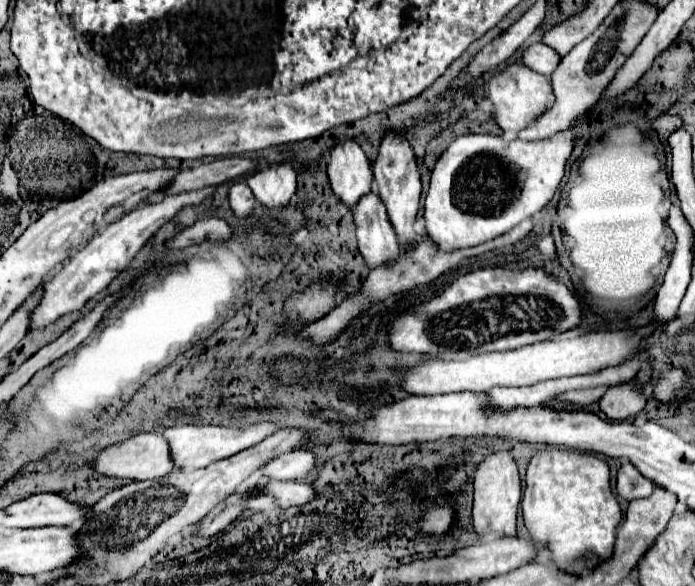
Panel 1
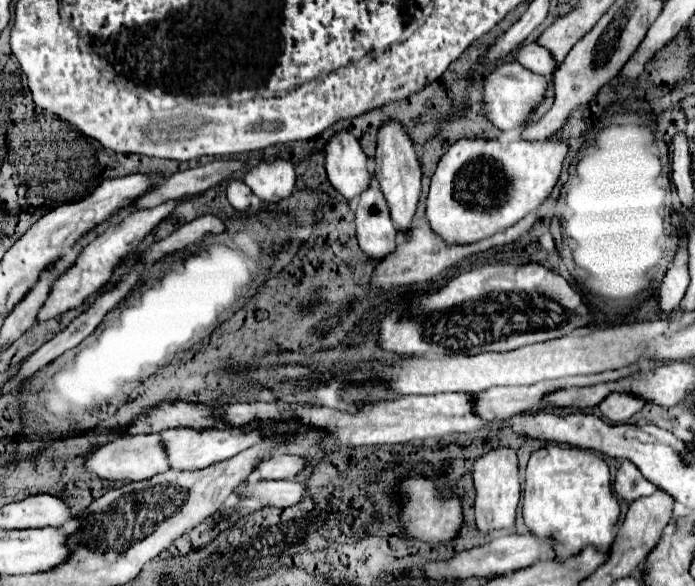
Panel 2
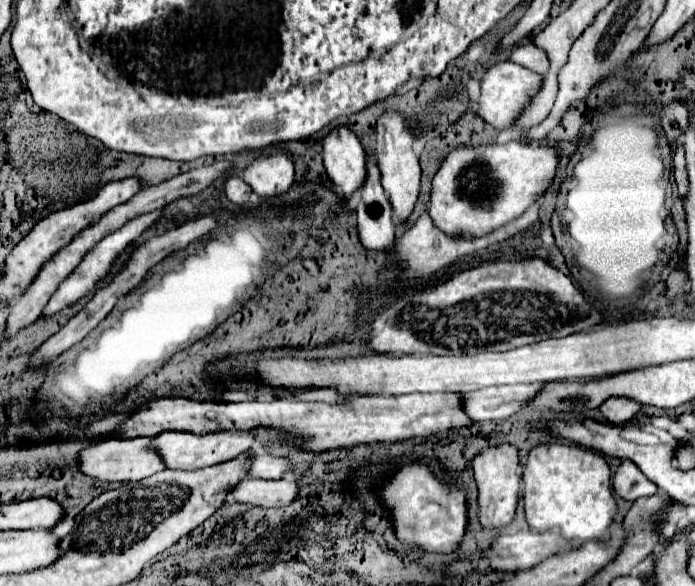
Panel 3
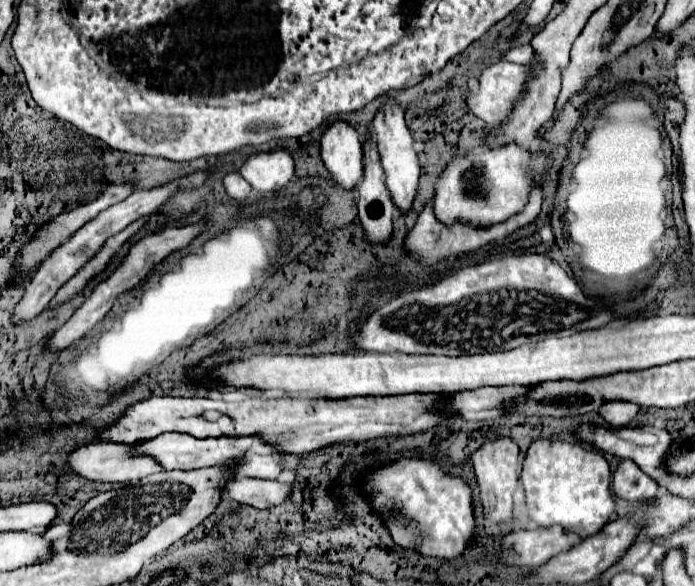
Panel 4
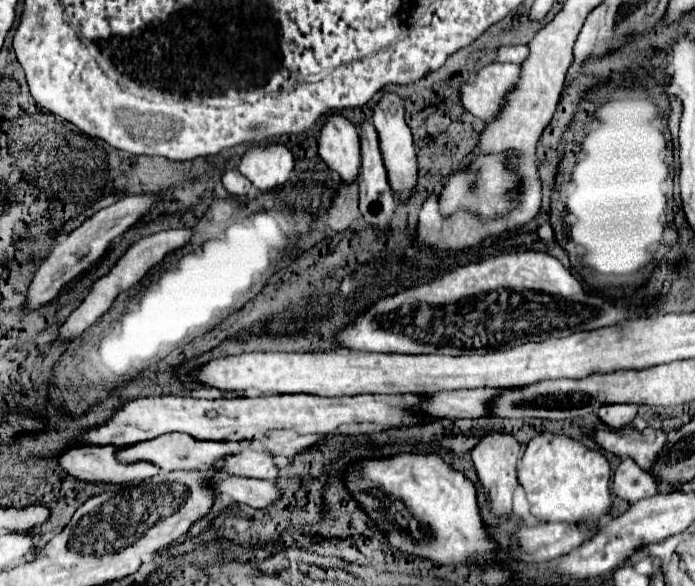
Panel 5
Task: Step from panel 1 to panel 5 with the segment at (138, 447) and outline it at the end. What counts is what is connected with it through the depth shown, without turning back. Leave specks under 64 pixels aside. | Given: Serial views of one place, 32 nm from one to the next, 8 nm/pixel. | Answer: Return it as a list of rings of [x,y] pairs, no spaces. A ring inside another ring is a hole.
[[[74,446],[62,450],[58,456],[62,470],[78,480],[86,482],[136,482],[150,478],[158,472],[154,464],[120,464],[116,460],[116,448],[112,446]]]

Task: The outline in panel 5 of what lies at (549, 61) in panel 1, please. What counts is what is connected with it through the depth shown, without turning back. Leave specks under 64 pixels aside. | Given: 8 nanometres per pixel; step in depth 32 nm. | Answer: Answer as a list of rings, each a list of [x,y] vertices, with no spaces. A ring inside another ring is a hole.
[[[500,46],[496,60],[498,62],[516,62],[516,64],[520,64],[520,60],[524,60],[524,56],[528,56],[526,46]]]

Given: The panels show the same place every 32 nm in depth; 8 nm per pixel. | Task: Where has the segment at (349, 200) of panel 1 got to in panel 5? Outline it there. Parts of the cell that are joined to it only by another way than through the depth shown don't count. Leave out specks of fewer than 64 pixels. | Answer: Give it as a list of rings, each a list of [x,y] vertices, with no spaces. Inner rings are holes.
[[[342,114],[324,118],[318,138],[318,154],[346,184],[360,174],[360,136]]]

